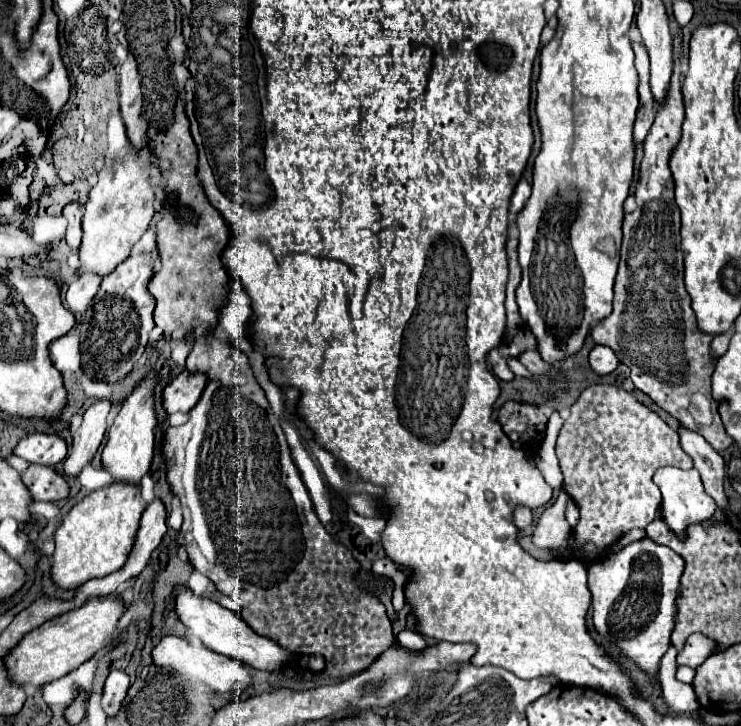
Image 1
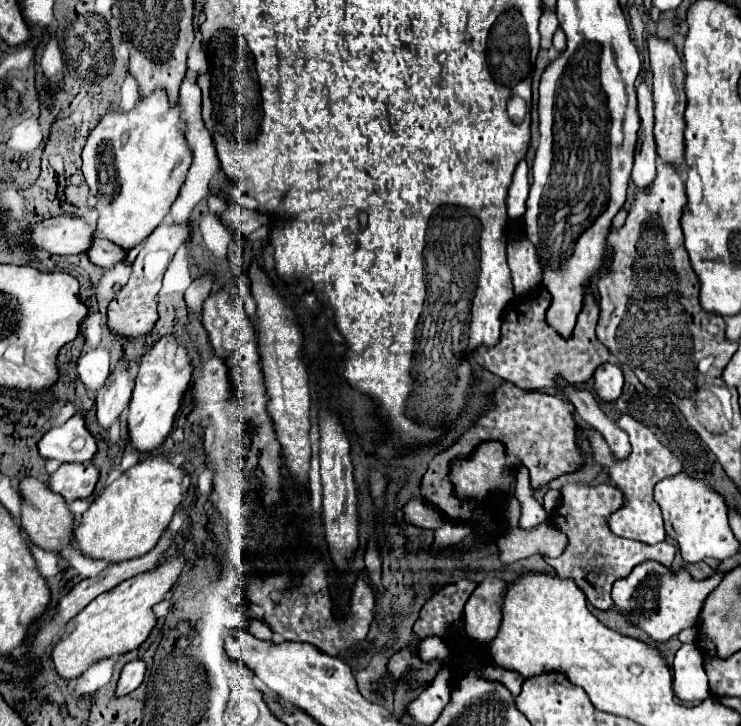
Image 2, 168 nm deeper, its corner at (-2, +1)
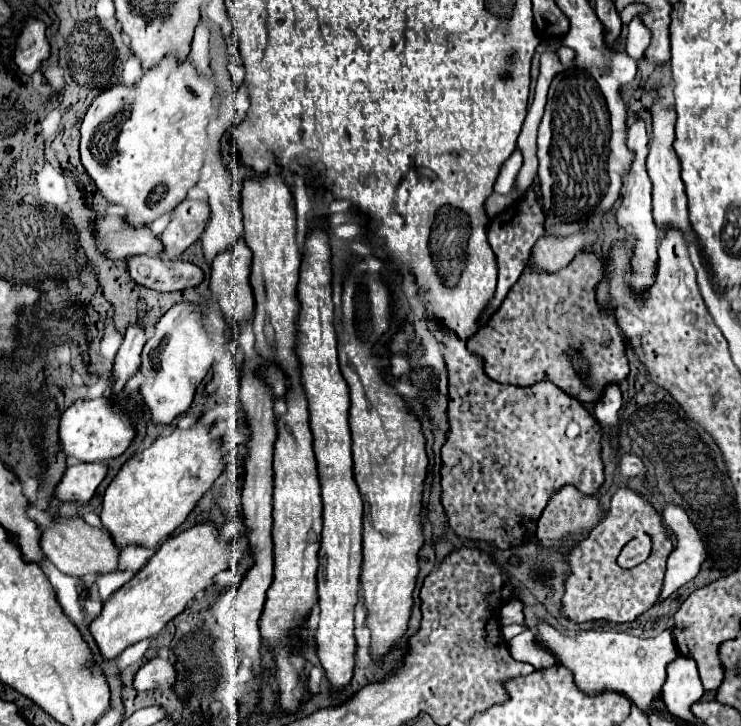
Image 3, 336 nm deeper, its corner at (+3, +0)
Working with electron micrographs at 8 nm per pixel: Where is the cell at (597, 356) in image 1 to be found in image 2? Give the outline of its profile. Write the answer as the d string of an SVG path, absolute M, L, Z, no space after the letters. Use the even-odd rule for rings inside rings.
M604 362L600 368L596 368L594 372L594 388L596 388L596 394L610 402L610 400L616 400L622 392L622 384L624 384L624 378L622 378L622 370L612 364L612 362Z

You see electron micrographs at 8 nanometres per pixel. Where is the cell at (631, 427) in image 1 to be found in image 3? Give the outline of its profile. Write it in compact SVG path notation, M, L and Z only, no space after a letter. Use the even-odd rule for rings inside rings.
M641 533L623 547L617 561L623 569L633 569L635 565L643 563L649 557L649 553L651 553L651 539L649 539L649 535Z

